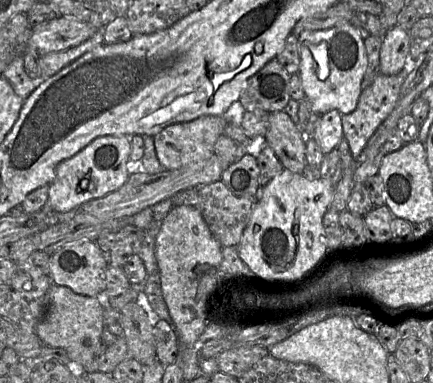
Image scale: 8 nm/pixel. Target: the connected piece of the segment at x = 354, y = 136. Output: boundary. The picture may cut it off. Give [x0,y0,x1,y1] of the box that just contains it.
[342,54,414,160]

